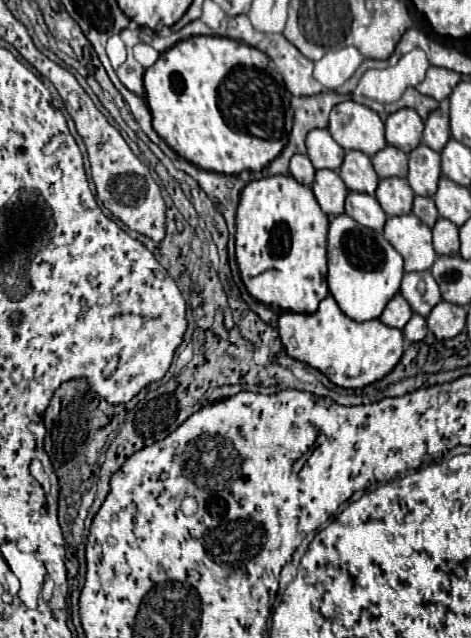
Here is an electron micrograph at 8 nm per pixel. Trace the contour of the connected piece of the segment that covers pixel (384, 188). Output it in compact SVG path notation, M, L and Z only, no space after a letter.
M384 178L378 182L376 200L388 216L402 216L412 210L414 192L406 178Z

